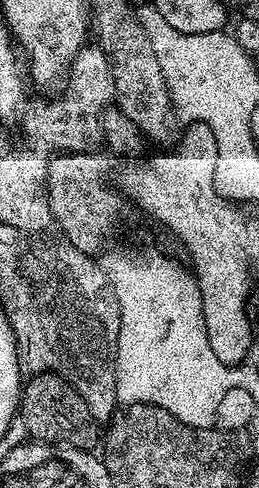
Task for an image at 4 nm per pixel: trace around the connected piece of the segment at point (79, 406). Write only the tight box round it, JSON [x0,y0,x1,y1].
[21,374,101,452]

